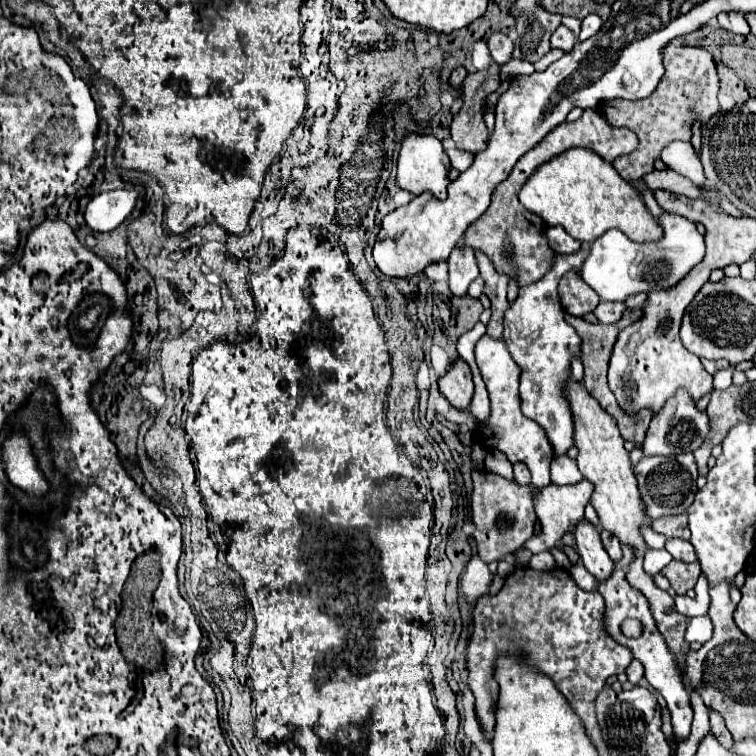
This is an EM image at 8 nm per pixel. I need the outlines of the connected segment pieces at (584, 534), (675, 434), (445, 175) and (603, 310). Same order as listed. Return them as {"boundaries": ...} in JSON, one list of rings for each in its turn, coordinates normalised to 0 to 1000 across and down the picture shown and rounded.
{"boundaries":[[[[774,685],[761,696],[758,704],[761,714],[763,714],[763,730],[771,738],[774,751],[790,762],[790,767],[800,767],[806,765],[806,759],[811,757],[811,741],[803,735],[800,725],[795,722],[795,709],[792,701],[776,690]]],[[[896,516],[885,532],[864,550],[861,563],[856,569],[856,579],[851,585],[853,603],[896,603],[906,598],[917,598],[927,590],[933,577],[938,574],[938,550],[933,542],[925,542],[909,516]]],[[[541,177],[536,180],[530,190],[530,204],[528,204],[528,225],[525,225],[525,243],[533,251],[544,251],[546,257],[560,257],[562,251],[573,254],[575,262],[586,265],[591,259],[591,246],[594,246],[594,225],[597,214],[594,206],[589,204],[583,188],[573,180],[554,180],[554,177]]],[[[795,397],[792,405],[787,407],[787,418],[798,429],[811,429],[811,426],[821,423],[821,415],[827,410],[829,410],[829,405],[824,399],[800,399],[800,397]]]]}

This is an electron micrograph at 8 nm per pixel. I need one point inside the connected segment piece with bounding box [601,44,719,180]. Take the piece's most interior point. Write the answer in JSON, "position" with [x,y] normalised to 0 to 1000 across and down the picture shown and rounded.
{"position":[910,120]}

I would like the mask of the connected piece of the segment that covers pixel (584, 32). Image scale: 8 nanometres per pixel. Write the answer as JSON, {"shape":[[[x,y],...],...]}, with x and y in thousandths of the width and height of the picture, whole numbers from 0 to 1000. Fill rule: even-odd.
{"shape":[[[779,19],[776,24],[771,24],[766,53],[776,53],[776,50],[782,50],[784,45],[790,45],[792,37],[795,37],[795,32],[798,32],[798,26],[795,26],[792,19]]]}

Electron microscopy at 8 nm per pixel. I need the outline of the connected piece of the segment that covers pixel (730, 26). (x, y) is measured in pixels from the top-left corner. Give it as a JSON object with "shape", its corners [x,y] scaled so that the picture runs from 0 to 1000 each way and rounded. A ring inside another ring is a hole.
{"shape":[[[959,16],[951,19],[951,32],[956,40],[964,40],[970,45],[991,45],[991,32],[985,29],[985,19],[980,16]]]}

